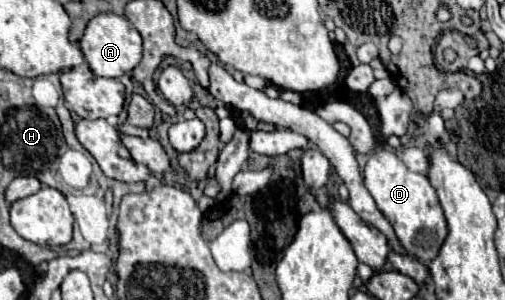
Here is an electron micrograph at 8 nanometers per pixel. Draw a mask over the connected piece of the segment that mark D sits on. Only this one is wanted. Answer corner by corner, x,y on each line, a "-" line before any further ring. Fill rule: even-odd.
380,149
370,155
366,167
364,167
364,185
374,197
378,209
384,213
388,221
396,227
396,235
402,243
402,247
420,259
424,265
428,265
436,255
438,249
448,233
446,219
442,213
442,207
436,197
436,189
430,185
428,177
422,173
410,171
396,153

